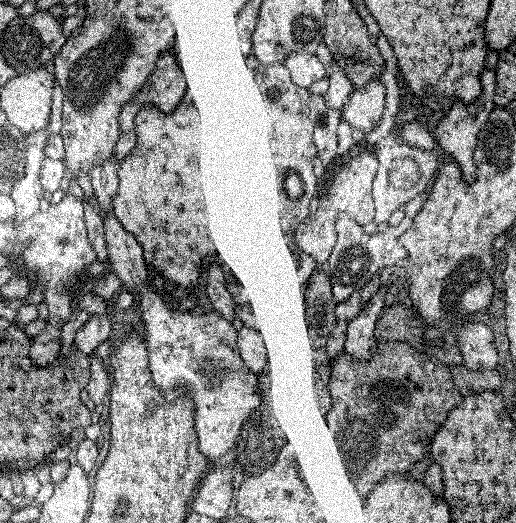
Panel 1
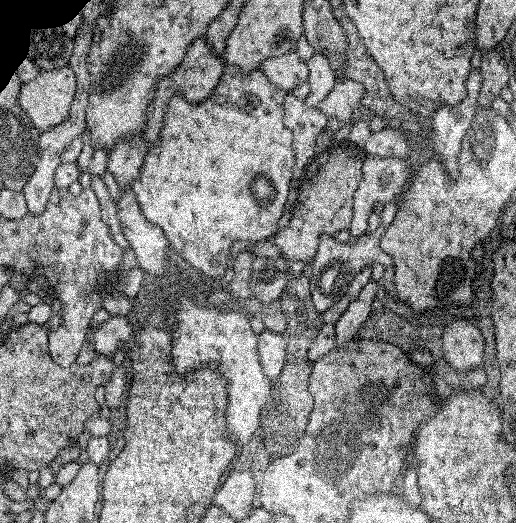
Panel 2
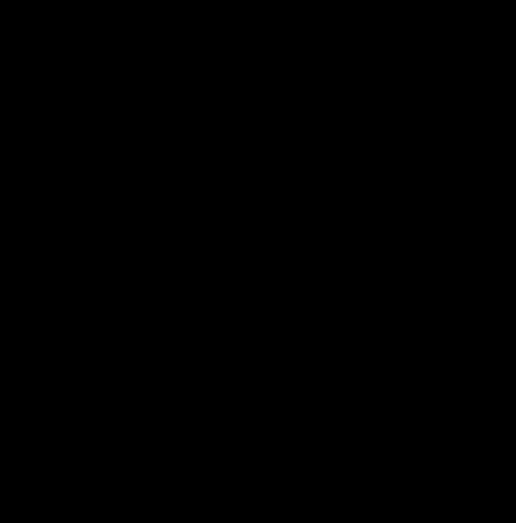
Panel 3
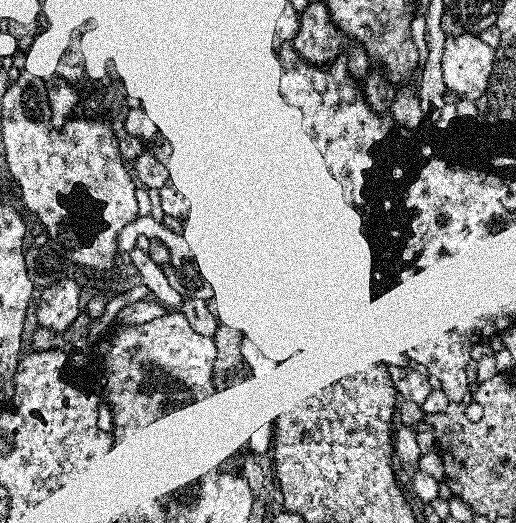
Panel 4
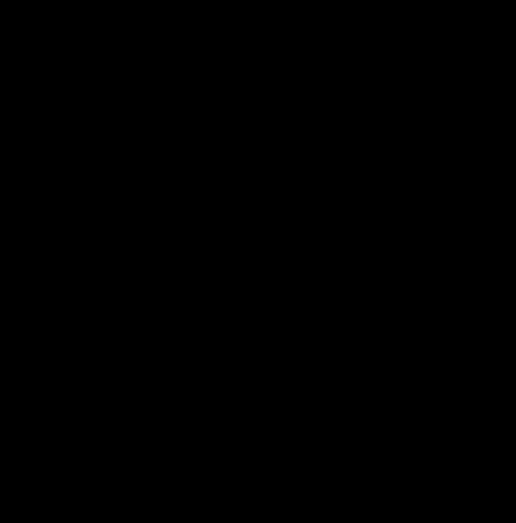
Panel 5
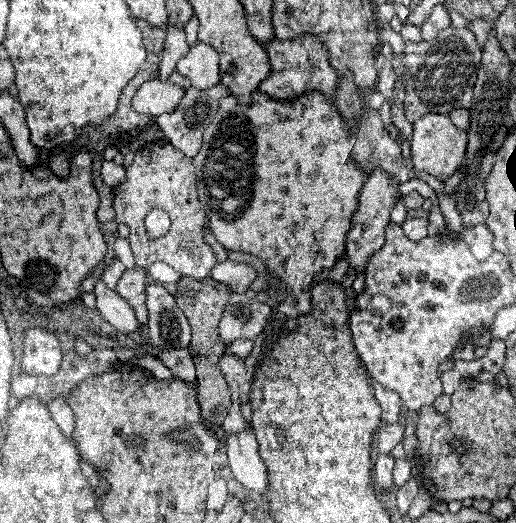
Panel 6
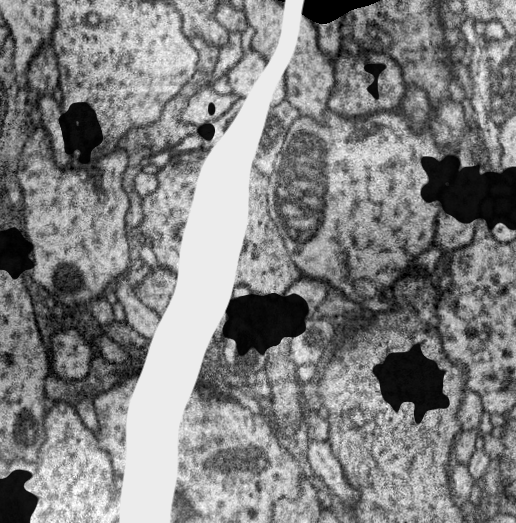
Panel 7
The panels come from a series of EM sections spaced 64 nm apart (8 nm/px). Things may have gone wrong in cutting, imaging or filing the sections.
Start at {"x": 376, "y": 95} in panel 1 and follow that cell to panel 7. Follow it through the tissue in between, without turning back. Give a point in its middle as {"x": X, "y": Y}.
{"x": 202, "y": 107}

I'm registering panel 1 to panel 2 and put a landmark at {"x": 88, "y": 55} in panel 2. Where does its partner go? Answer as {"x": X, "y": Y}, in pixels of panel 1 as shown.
{"x": 61, "y": 62}

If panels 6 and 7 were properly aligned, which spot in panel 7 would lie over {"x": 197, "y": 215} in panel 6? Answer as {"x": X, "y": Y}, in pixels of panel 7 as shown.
{"x": 271, "y": 236}

